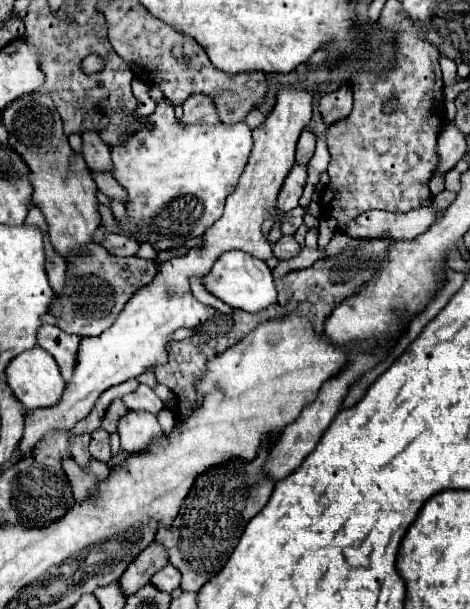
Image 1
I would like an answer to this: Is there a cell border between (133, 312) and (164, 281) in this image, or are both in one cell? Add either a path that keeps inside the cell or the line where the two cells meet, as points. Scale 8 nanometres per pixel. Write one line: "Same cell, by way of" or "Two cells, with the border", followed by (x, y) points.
Same cell, by way of (150, 300)

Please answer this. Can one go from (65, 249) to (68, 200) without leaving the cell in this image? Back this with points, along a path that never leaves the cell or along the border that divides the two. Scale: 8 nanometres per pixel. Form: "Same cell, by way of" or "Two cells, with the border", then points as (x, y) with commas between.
Same cell, by way of (61, 224)

